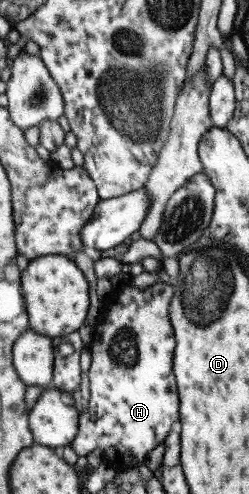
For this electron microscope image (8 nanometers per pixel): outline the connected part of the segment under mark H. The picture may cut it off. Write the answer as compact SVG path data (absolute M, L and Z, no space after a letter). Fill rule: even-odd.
M125 281L117 284L102 304L99 320L94 325L95 336L89 344L88 406L78 415L77 432L69 443L76 455L85 456L98 449L102 461L109 463L116 473L127 468L141 467L148 452L163 443L170 425L178 419L177 385L171 370L175 341L168 316L173 293L173 286L165 281L157 281L142 288L136 288Z

